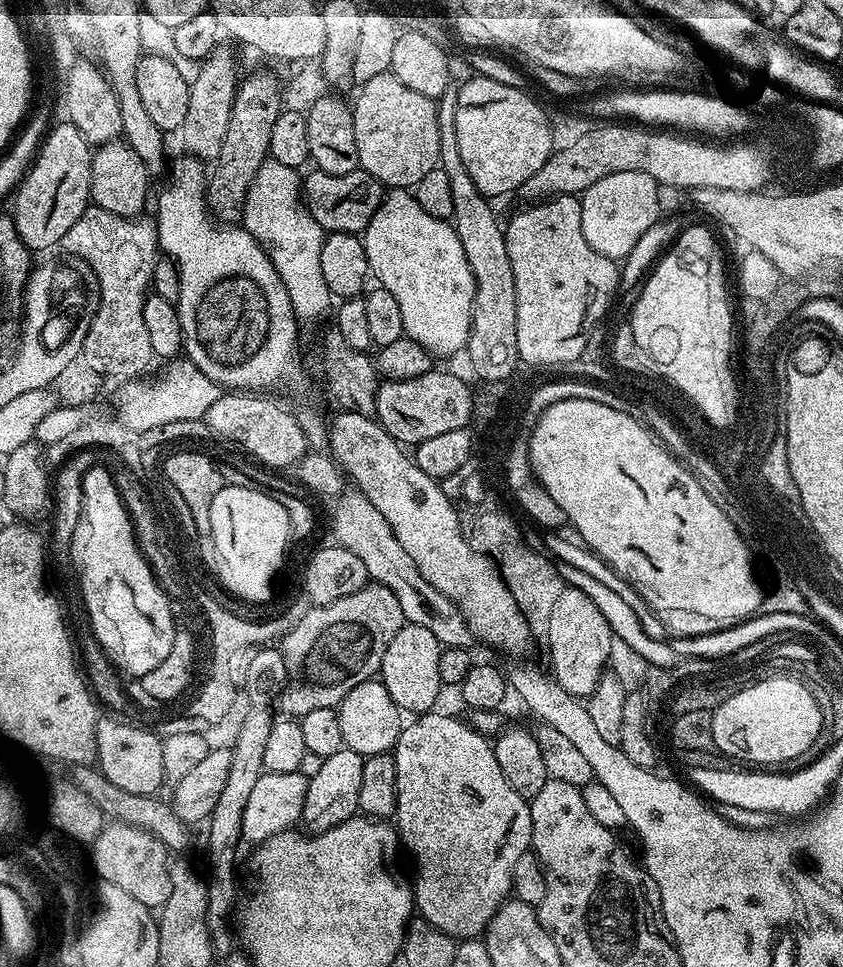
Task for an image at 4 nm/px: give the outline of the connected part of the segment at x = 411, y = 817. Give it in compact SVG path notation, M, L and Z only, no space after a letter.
M433 710L420 715L403 725L400 729L400 737L394 749L396 757L396 769L398 770L398 802L396 803L396 815L394 827L400 833L400 842L405 849L412 851L416 859L416 880L414 876L414 908L417 913L428 923L433 924L438 930L442 930L448 936L457 941L471 940L479 937L487 929L494 914L505 900L509 899L512 890L512 875L514 865L522 854L526 854L532 847L532 823L530 822L529 801L506 782L506 774L502 774L502 766L498 766L495 747L490 743L489 737L483 732L476 731L471 723L455 720L452 716L443 716L440 710Z

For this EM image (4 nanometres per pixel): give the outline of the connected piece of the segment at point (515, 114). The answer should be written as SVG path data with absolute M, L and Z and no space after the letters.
M473 75L473 80L461 83L458 87L458 112L454 114L454 126L458 134L458 151L462 153L462 162L466 170L470 170L470 178L474 178L474 186L483 196L495 198L507 192L515 193L531 178L537 170L552 156L552 128L548 125L548 116L527 96L523 88L506 86L491 81L489 77Z

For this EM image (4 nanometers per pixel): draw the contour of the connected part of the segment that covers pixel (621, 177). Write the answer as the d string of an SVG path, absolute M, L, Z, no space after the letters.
M622 170L622 174L606 174L606 178L594 182L594 186L590 186L579 197L582 210L582 234L586 234L586 242L590 242L590 246L598 250L598 254L623 262L637 245L642 234L661 219L660 192L662 193L661 185L657 184L654 178L650 178L650 174L642 174L634 170Z

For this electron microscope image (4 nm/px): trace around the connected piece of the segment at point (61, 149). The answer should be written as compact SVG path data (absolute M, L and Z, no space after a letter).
M61 122L44 136L23 179L15 189L16 201L10 215L22 242L33 253L43 248L56 248L62 234L82 218L92 199L92 153L93 145L73 124Z

